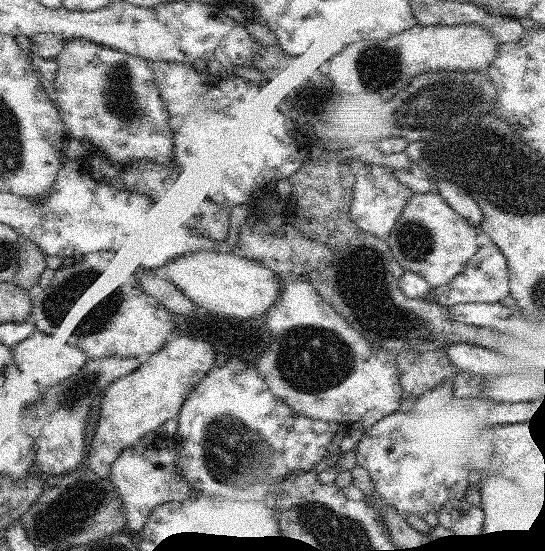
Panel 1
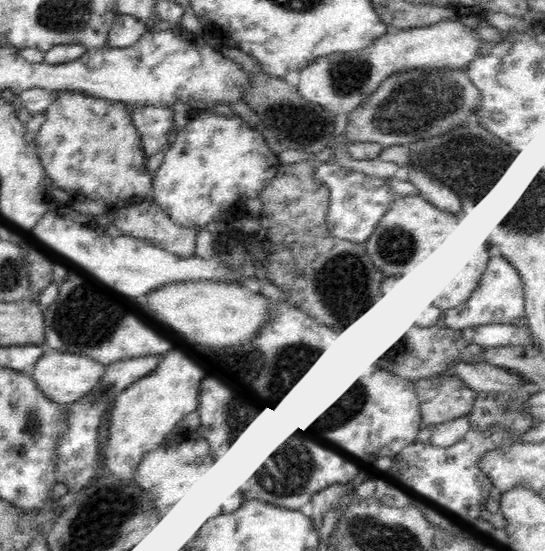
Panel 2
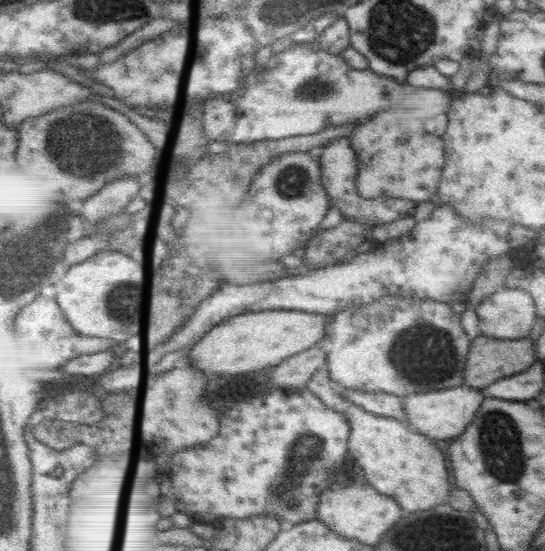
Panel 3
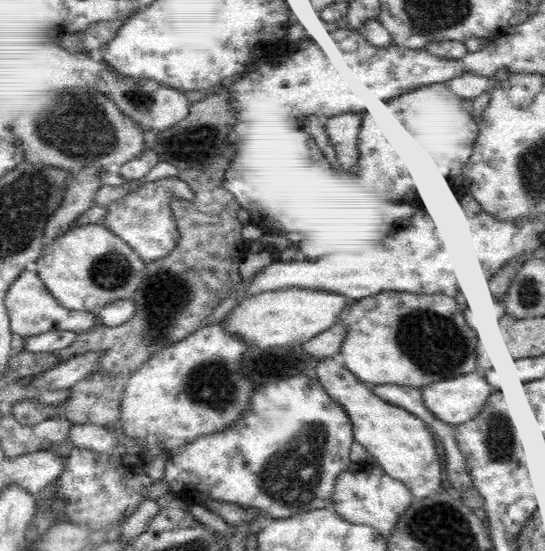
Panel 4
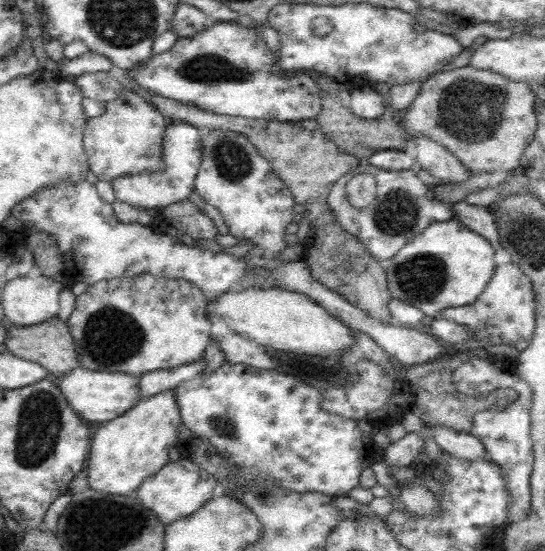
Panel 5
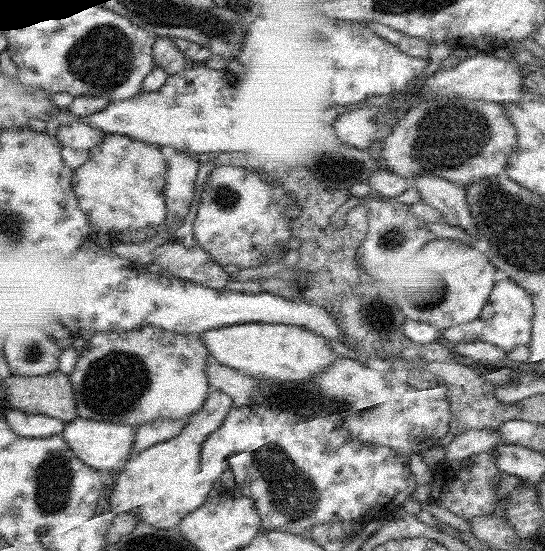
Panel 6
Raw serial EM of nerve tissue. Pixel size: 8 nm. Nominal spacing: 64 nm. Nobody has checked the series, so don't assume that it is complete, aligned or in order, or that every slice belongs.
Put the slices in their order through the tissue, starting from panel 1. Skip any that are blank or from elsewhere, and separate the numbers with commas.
1, 2, 4, 6, 3, 5

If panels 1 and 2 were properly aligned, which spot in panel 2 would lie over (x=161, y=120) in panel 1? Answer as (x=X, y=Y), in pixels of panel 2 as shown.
(x=142, y=159)

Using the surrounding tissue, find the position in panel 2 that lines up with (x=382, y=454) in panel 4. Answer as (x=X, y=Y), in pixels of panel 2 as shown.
(x=165, y=424)

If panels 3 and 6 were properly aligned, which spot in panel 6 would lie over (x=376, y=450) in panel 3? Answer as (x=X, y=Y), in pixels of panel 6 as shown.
(x=172, y=473)

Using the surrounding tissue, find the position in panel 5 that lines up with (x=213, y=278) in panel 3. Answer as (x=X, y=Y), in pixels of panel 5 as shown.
(x=311, y=255)

